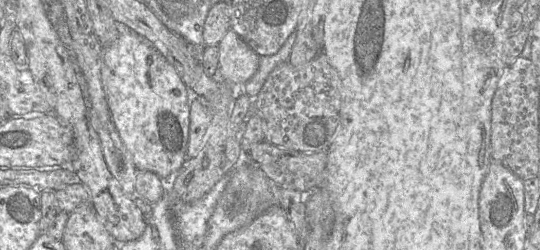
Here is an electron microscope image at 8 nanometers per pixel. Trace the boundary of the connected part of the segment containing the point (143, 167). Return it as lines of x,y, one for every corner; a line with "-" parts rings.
124,29
111,46
103,49
101,80
112,121
138,171
151,171
161,179
179,172
187,160
192,96
175,68
146,39

